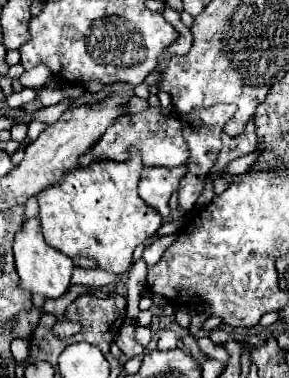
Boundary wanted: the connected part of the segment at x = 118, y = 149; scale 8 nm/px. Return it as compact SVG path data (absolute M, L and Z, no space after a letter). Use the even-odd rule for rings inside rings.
M148 107L142 113L126 113L116 117L116 123L106 129L106 133L88 149L84 155L80 155L78 167L90 167L96 161L110 159L110 161L124 161L130 157L130 147L136 147L142 153L142 161L146 167L178 167L188 163L188 143L182 137L182 123L172 117L164 115L156 107Z

